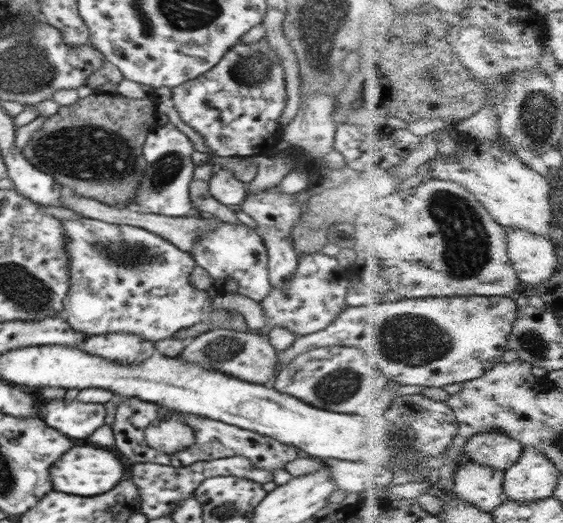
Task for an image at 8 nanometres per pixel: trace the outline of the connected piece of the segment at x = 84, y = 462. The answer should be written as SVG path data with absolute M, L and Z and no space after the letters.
M89 445L69 449L49 469L55 491L69 493L69 495L81 495L81 497L93 497L93 495L101 495L105 491L113 489L123 479L125 470L123 463L119 461L119 457L115 453L111 453L107 449L89 447Z

